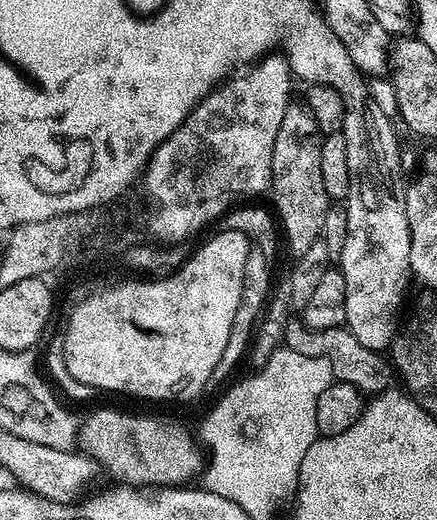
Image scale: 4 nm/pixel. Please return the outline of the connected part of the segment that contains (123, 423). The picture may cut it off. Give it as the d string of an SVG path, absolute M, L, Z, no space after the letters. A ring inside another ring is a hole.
M109 407L80 420L79 447L102 472L117 479L113 481L130 487L180 487L196 480L203 471L203 447L194 432L192 435L177 423L164 423L149 415L128 415Z

